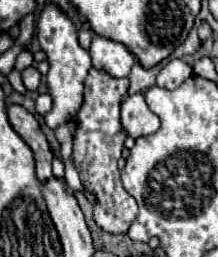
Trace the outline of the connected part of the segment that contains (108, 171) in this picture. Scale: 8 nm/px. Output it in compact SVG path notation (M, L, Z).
M92 68L84 80L84 102L76 114L78 124L74 134L72 160L84 190L94 196L92 214L96 224L110 234L126 234L138 212L136 200L122 188L120 170L116 166L126 140L126 132L120 124L120 102L126 96L128 86L128 78L114 78L104 70Z

